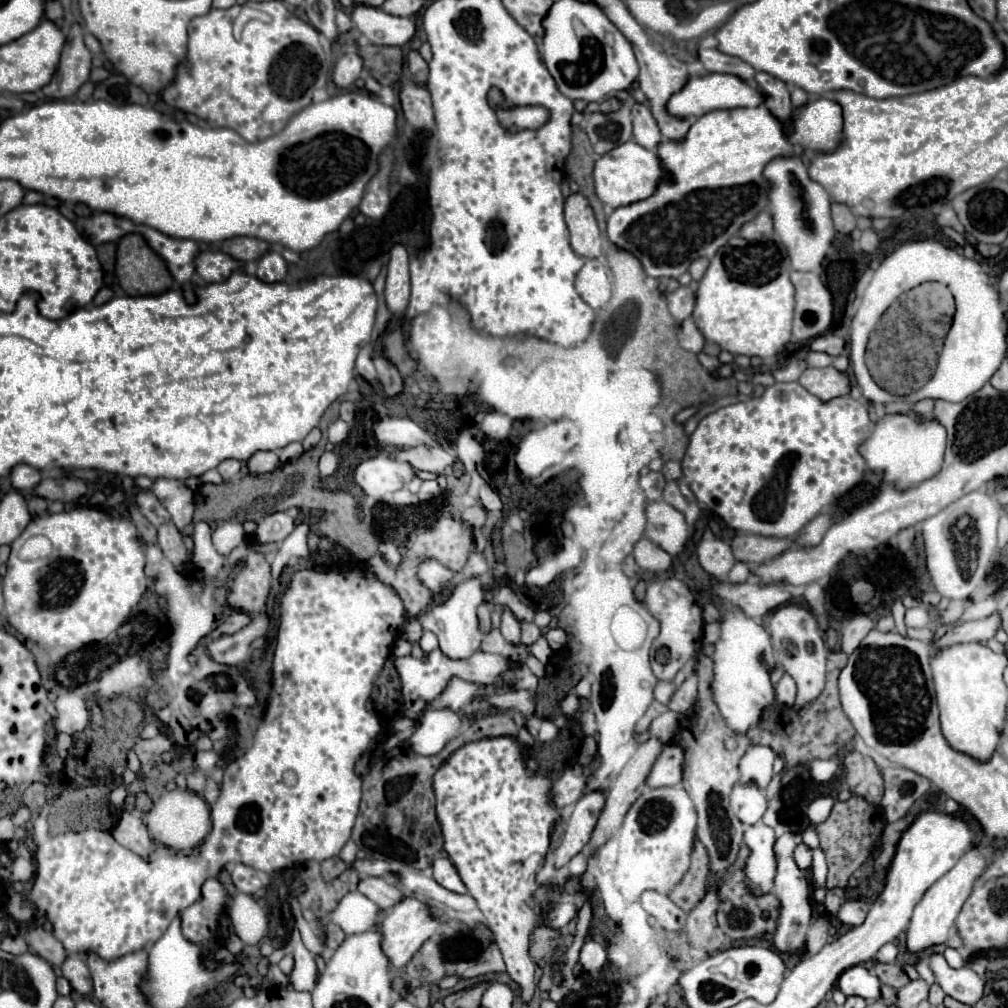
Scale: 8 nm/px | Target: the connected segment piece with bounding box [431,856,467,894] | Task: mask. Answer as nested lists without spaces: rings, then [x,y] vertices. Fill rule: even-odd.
[[[437,856],[431,864],[431,870],[433,870],[433,876],[435,876],[437,884],[441,884],[443,888],[447,888],[455,894],[467,894],[467,888],[463,886],[463,882],[461,882],[461,878],[459,878],[459,874],[457,874],[457,870],[451,864],[449,858]]]

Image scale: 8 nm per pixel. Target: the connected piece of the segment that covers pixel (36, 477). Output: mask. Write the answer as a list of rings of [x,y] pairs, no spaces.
[[[17,464],[17,466],[13,466],[9,478],[11,478],[11,484],[13,484],[15,490],[27,492],[27,490],[31,490],[31,488],[35,488],[39,484],[41,472],[37,468],[33,468],[33,466]]]

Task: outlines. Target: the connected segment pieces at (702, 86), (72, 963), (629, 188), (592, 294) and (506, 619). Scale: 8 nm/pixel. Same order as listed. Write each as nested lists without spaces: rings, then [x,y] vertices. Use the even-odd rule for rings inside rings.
[[[707,74],[701,78],[689,78],[685,88],[677,94],[671,96],[671,100],[667,102],[667,110],[673,116],[703,116],[711,110],[719,110],[719,108],[739,108],[739,106],[759,106],[763,102],[763,98],[759,98],[759,90],[749,88],[743,80],[729,76],[729,74]]]
[[[69,954],[61,966],[63,976],[71,982],[73,990],[77,990],[79,994],[89,994],[91,992],[91,976],[89,976],[89,968],[85,964],[83,956],[77,954]]]
[[[629,140],[625,144],[619,144],[617,148],[609,150],[607,154],[603,154],[593,168],[593,180],[595,180],[595,192],[599,196],[599,200],[611,208],[619,208],[619,206],[627,206],[631,202],[643,200],[647,196],[653,194],[653,190],[657,188],[657,184],[669,178],[669,174],[661,168],[661,162],[657,158],[657,154],[653,150],[647,150],[643,146],[639,146],[637,142]]]
[[[585,260],[585,266],[575,278],[575,288],[591,308],[601,308],[609,302],[611,280],[607,268],[599,260]]]
[[[503,610],[503,614],[501,614],[501,628],[499,628],[499,630],[501,630],[503,638],[505,638],[509,644],[513,644],[513,646],[519,644],[521,628],[519,628],[519,620],[513,616],[511,610]]]

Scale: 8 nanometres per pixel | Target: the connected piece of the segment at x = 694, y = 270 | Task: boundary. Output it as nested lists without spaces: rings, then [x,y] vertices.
[[[699,258],[699,262],[693,262],[693,264],[691,264],[691,270],[689,270],[689,272],[691,272],[691,276],[693,276],[695,282],[701,282],[707,266],[709,266],[709,260],[707,260],[707,258]]]

